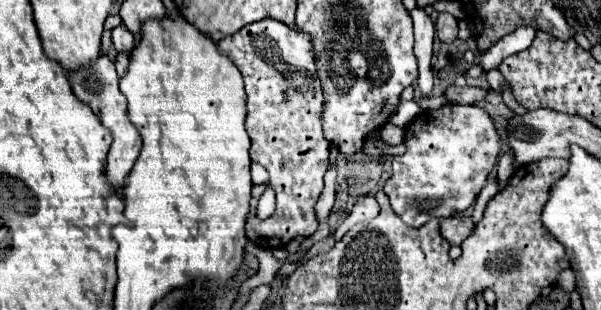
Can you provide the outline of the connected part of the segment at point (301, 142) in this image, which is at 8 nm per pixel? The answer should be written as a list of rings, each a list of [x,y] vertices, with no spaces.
[[[259,20],[219,40],[217,48],[243,76],[247,94],[245,128],[253,142],[251,160],[259,162],[269,172],[269,182],[265,186],[271,186],[277,194],[275,214],[259,220],[255,210],[263,194],[263,184],[253,186],[247,238],[259,248],[283,248],[293,238],[307,238],[317,230],[319,220],[315,204],[323,192],[323,176],[329,166],[331,142],[323,134],[323,94],[309,36],[297,28],[285,28],[285,24],[277,20]]]

